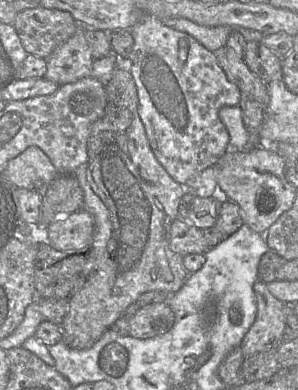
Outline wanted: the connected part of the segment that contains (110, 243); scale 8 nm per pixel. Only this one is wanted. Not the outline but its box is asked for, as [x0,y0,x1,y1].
[61,63,189,349]

